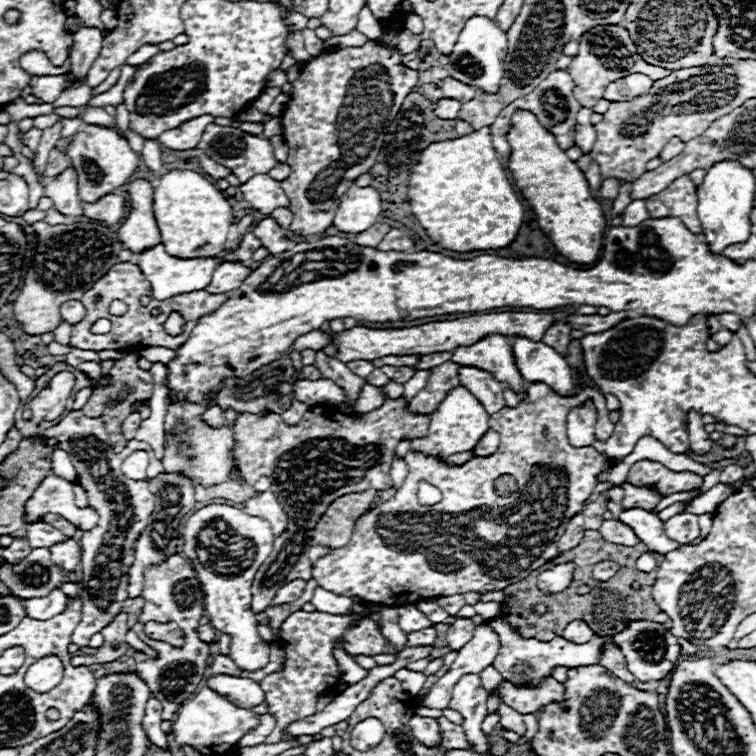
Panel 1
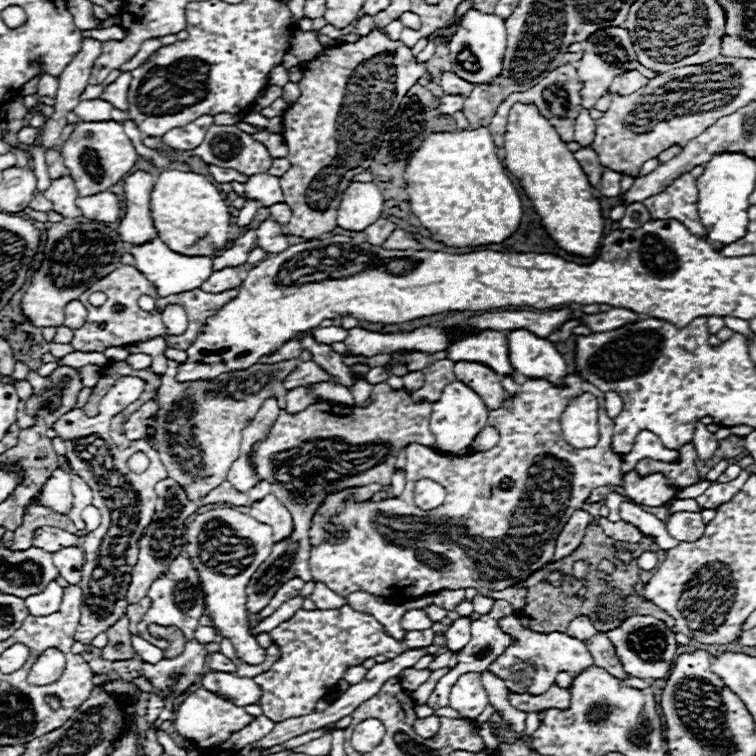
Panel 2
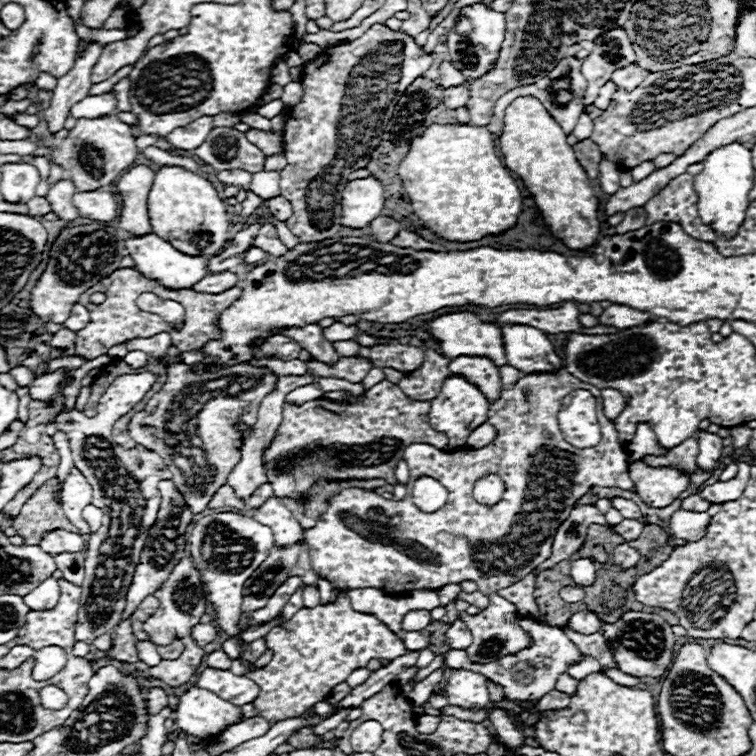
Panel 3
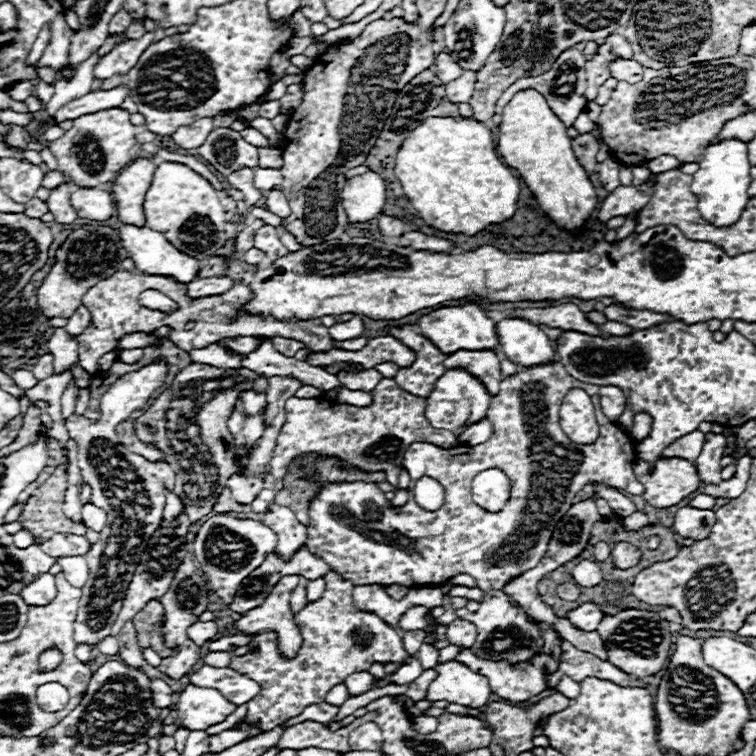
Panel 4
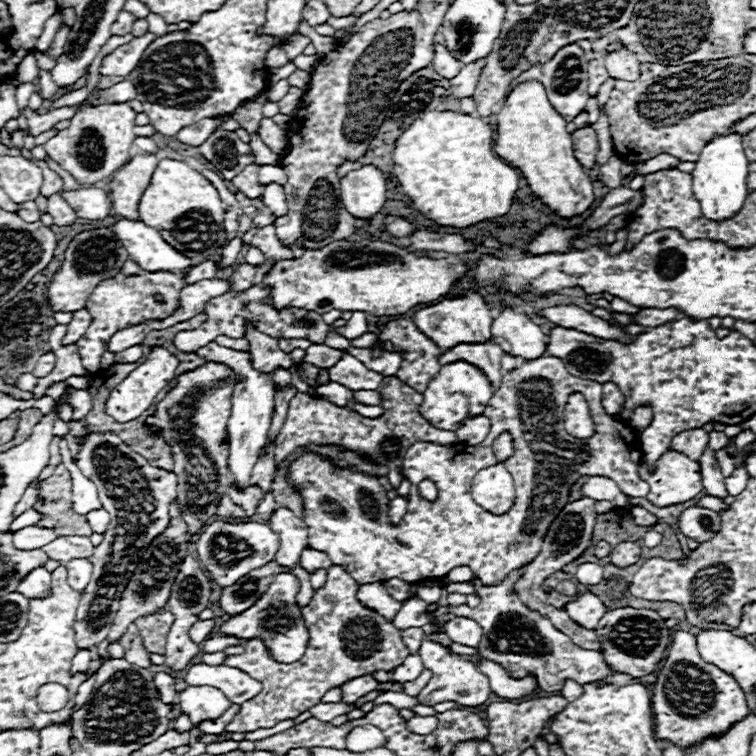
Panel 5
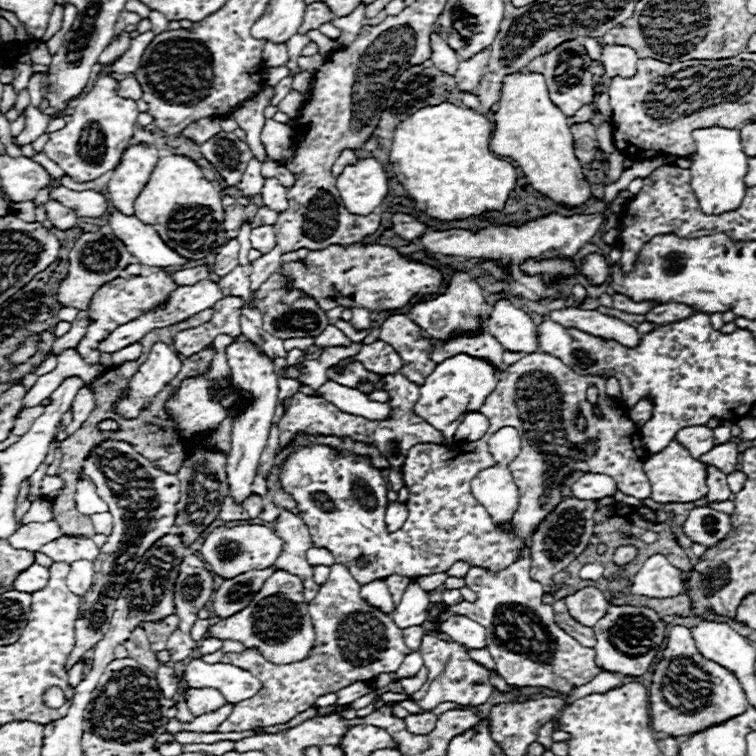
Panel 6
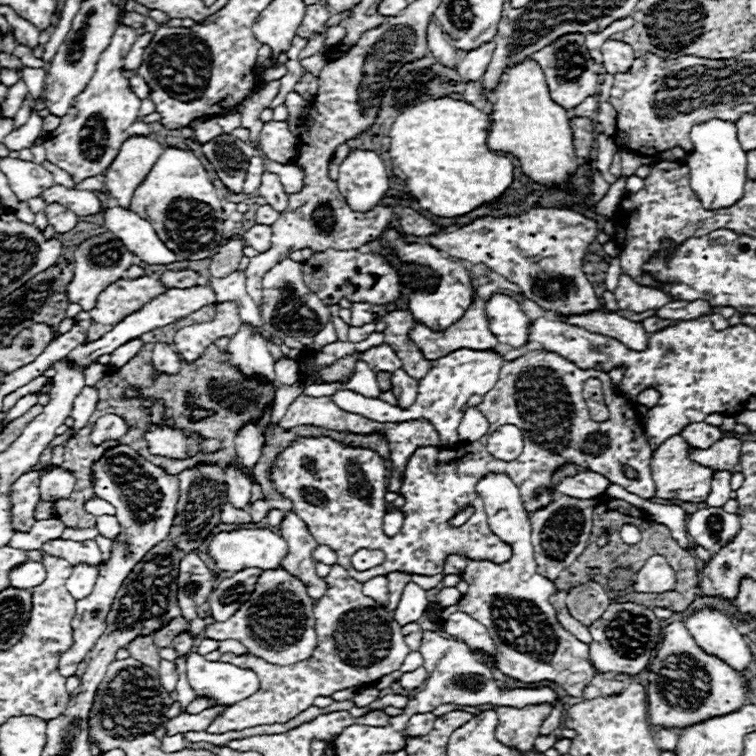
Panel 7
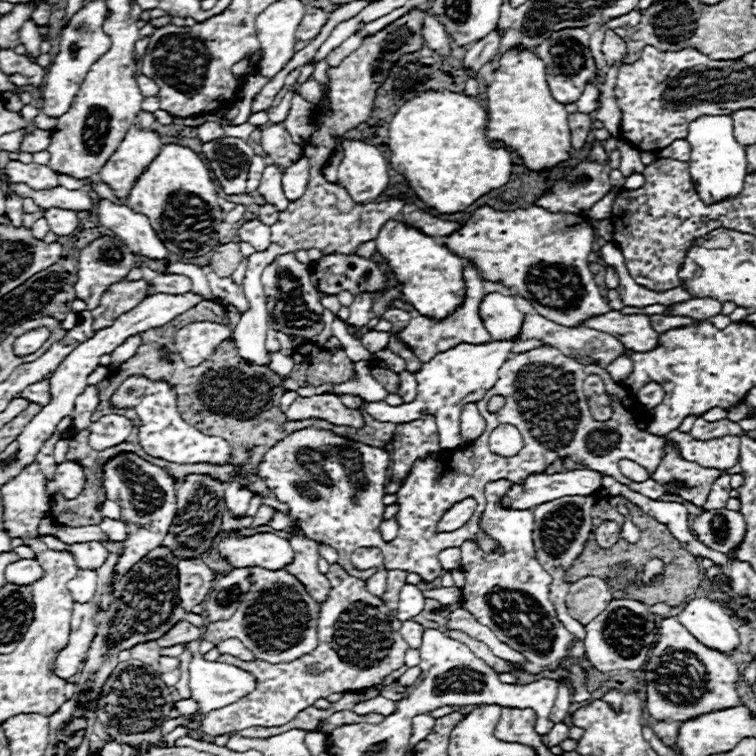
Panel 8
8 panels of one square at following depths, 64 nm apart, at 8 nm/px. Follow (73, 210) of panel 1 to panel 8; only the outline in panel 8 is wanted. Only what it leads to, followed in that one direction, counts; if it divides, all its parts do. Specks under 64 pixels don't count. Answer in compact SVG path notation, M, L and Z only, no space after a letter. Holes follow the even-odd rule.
M46 208L44 218L48 220L50 232L54 232L56 236L68 236L78 226L76 212L70 212L64 208Z

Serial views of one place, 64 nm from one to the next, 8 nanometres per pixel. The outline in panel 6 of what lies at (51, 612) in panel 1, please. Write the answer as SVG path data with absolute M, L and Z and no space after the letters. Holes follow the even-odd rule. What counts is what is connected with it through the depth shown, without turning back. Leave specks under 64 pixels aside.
M32 564L26 572L18 576L18 580L14 582L14 590L32 594L36 590L42 590L46 584L48 584L48 568L40 564Z

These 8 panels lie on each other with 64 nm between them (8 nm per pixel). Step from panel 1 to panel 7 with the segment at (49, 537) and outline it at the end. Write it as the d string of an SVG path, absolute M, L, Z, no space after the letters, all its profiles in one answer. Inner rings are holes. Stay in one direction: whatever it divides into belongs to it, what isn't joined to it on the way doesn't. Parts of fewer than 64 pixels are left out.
M58 538L46 542L42 550L52 556L64 558L72 565L86 563L96 566L102 560L102 552L94 540L72 542Z

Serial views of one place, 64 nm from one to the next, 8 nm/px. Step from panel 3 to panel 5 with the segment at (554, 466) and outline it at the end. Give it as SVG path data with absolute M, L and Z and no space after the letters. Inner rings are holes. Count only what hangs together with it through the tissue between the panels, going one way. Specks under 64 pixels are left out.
M542 356L542 360L524 362L520 368L504 374L500 388L490 398L490 404L484 412L486 418L492 422L490 436L482 444L466 446L438 446L432 442L416 442L406 450L404 456L404 476L410 480L410 494L408 494L408 510L402 522L396 526L386 526L388 516L388 498L386 490L380 486L378 478L366 476L360 472L332 472L332 464L324 460L320 454L304 454L290 464L290 480L300 490L304 498L304 522L310 532L310 548L326 552L332 564L342 566L358 584L372 584L372 582L386 582L390 578L400 578L408 584L420 584L428 578L444 578L456 566L468 566L482 584L500 584L512 570L530 564L538 552L542 550L542 540L552 524L552 520L560 514L560 510L568 504L570 488L578 482L580 476L606 476L618 484L618 488L632 498L644 498L648 494L648 484L638 476L640 464L640 448L638 448L638 434L622 420L608 416L602 408L602 384L594 384L590 380L576 378L566 372L562 360L554 356ZM580 392L584 394L586 402L590 404L592 420L596 424L596 434L590 440L578 440L570 436L562 428L562 412L570 394ZM502 432L510 432L512 440L516 442L514 456L506 458L506 470L512 474L516 484L516 504L502 514L490 516L474 502L470 494L470 482L474 474L482 468L498 464L492 442ZM430 478L438 486L438 502L424 504L418 496L418 484Z

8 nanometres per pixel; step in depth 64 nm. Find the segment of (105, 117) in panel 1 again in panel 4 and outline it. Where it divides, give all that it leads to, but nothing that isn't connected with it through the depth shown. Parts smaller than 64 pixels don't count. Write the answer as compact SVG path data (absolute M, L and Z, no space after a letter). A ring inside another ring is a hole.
M118 86L112 90L102 90L102 92L90 92L90 94L82 96L80 100L70 102L66 108L60 108L56 112L56 124L62 120L68 120L68 118L74 120L84 114L92 114L92 112L100 112L100 110L108 110L108 108L118 108L126 94L128 94L126 86Z

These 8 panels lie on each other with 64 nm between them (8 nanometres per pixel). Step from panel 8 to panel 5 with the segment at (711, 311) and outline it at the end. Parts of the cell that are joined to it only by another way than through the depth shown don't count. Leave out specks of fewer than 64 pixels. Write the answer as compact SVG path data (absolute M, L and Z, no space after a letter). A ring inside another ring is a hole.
M646 308L646 310L640 310L634 316L634 324L638 326L644 326L644 328L654 328L658 324L666 324L666 322L672 322L672 320L678 320L682 314L674 308L666 308L666 310L654 310L654 308Z

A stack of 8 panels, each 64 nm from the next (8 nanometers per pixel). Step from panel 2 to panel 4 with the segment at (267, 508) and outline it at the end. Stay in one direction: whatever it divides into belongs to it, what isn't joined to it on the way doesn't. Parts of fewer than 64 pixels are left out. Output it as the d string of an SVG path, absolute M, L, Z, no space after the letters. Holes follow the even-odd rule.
M272 502L262 516L262 522L276 532L276 536L278 536L276 552L284 560L288 560L292 556L292 552L296 552L298 548L304 546L306 526L296 520L296 516L292 514L290 508Z

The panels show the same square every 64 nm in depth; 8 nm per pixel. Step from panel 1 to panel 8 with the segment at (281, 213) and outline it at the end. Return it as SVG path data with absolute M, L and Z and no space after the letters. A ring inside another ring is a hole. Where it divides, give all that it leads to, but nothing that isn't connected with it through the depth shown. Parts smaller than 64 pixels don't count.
M274 164L264 168L258 192L264 196L264 200L268 204L274 204L278 208L278 212L288 208L288 198L284 196L284 190L282 190L282 174Z

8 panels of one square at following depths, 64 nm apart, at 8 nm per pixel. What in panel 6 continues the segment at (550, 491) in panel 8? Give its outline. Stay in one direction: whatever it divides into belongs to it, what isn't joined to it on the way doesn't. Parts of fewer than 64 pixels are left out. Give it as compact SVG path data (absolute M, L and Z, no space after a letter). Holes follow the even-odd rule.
M584 474L580 482L572 486L574 496L582 500L600 500L616 494L616 482L604 474Z

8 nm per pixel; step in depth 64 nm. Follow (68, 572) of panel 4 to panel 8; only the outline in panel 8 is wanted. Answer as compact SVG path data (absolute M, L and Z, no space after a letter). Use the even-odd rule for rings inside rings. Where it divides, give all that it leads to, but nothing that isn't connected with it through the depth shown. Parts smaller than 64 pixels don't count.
M78 570L78 574L68 582L74 602L88 602L96 594L96 580L96 570Z

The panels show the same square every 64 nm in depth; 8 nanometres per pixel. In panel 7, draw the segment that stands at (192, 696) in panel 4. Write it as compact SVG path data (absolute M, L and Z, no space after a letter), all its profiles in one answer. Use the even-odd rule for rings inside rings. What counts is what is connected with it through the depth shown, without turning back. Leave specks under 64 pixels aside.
M196 696L196 698L188 704L186 712L188 712L188 714L200 714L200 712L202 712L202 710L206 710L206 708L210 708L208 698L206 698L206 696Z

